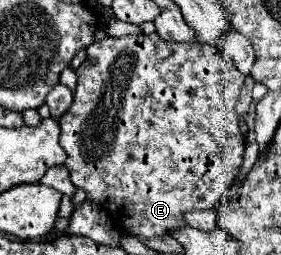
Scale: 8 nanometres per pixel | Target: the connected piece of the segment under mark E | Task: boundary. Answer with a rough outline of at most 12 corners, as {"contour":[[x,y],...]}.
{"contour":[[156,33],[86,49],[60,145],[138,239],[236,181],[246,75]]}

